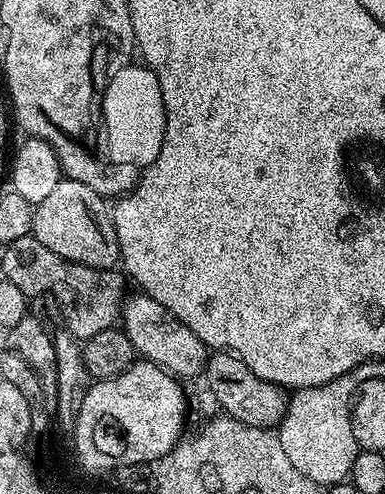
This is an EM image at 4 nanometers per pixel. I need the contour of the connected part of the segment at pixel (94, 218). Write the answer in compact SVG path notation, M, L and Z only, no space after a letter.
M61 178L54 191L34 205L32 213L34 222L30 235L42 242L42 246L54 250L54 254L91 268L115 269L120 264L118 234L114 230L109 201L90 190L86 182Z

